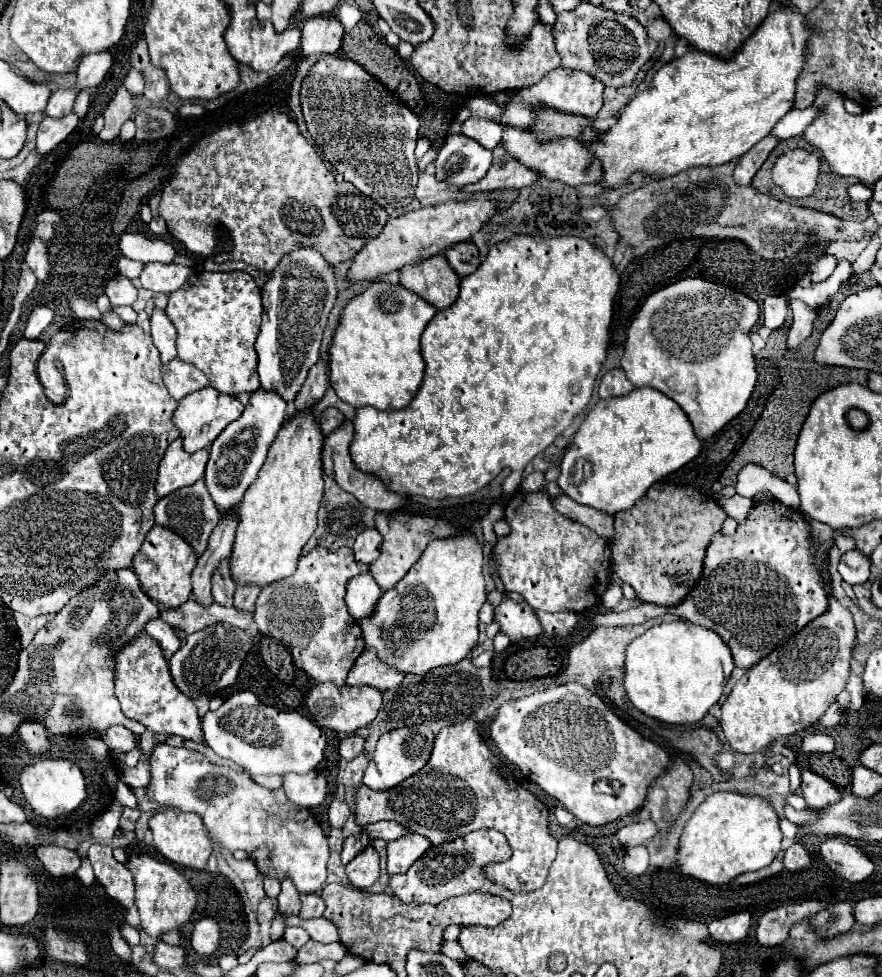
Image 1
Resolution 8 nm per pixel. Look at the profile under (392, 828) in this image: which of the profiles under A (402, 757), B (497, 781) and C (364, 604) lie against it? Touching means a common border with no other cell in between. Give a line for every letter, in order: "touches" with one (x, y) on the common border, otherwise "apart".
A: apart
B: touches (387, 820)
C: apart

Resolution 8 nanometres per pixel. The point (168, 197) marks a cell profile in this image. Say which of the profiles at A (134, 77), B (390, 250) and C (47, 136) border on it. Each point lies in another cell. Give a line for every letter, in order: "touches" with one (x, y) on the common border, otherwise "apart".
A: apart
B: touches (371, 238)
C: apart

